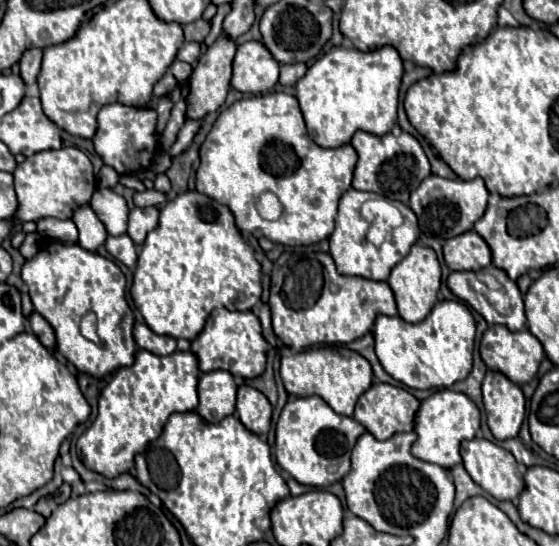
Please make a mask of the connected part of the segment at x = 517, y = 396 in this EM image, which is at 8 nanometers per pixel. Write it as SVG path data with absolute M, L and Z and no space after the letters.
M488 371L482 381L488 427L498 441L516 437L524 421L526 401L522 389L498 371Z

